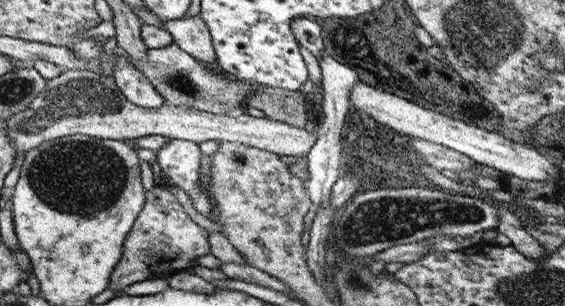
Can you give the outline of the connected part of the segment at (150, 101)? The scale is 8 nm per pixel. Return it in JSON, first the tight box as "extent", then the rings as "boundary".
{"extent":[113,56,166,109],"boundary":[[[117,56],[115,59],[113,79],[124,97],[136,106],[157,109],[166,104],[166,100],[153,88],[152,82],[146,80],[143,72],[139,72],[135,64],[124,56]]]}

